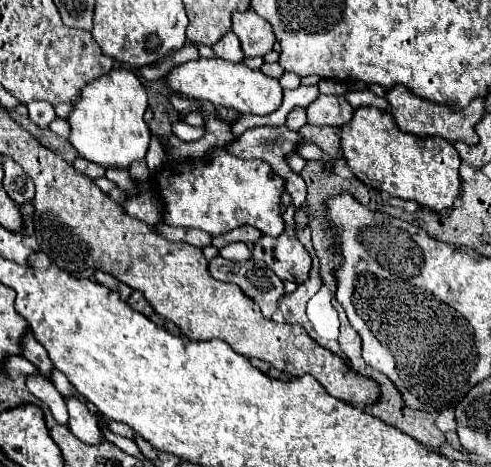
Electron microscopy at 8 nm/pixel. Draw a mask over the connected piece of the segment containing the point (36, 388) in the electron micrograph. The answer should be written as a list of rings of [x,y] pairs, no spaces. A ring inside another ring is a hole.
[[[29,374],[29,376],[27,376],[27,388],[29,388],[29,392],[31,392],[33,396],[37,396],[41,402],[45,402],[45,404],[51,408],[51,414],[53,414],[53,418],[55,418],[59,424],[67,426],[69,414],[67,414],[65,400],[63,400],[63,396],[57,392],[57,388],[53,386],[51,380],[41,378],[41,374]]]

